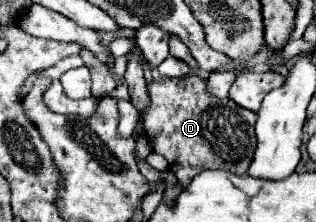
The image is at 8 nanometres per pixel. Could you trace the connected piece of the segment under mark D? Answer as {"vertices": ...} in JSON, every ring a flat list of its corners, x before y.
{"vertices":[[184,76,184,78,160,78,152,80,148,84,150,92,150,108,144,112,144,130,152,138,154,152,162,154,170,170,176,174,176,178,186,186,200,170,204,168,224,168,234,174,244,174,252,162,254,148,256,148,256,136,254,136,254,124,256,124,256,112,244,110,230,98,214,98,206,94,206,80,198,76]]}

